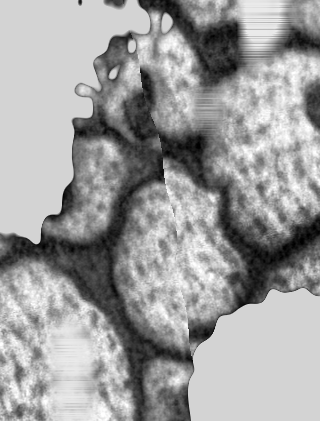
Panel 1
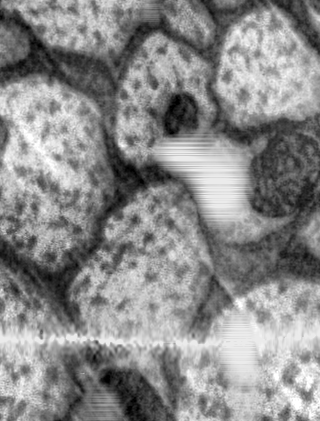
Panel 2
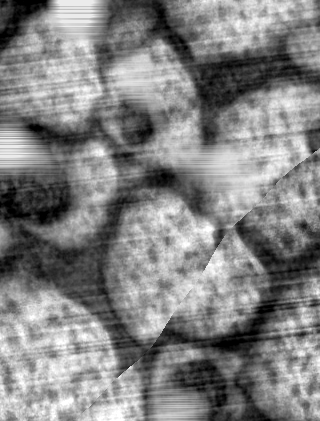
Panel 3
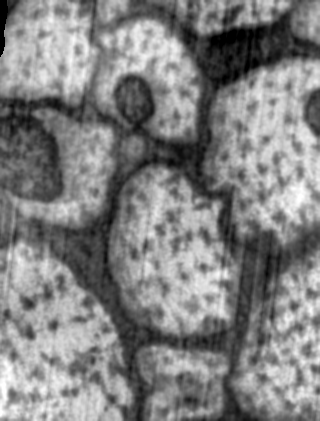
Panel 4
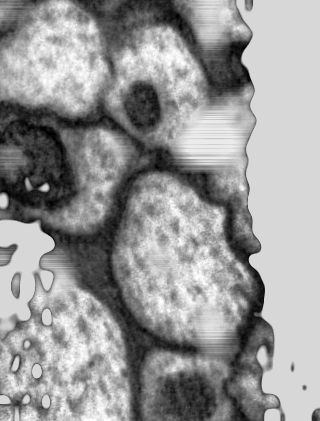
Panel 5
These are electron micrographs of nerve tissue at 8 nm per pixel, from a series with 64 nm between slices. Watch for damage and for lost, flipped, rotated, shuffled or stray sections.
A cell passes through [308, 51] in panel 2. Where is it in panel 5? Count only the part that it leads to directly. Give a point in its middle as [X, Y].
[55, 60]

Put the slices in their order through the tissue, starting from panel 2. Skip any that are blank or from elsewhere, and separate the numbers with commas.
2, 3, 5, 1, 4

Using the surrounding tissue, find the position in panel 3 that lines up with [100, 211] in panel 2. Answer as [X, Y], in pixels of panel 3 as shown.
[219, 221]

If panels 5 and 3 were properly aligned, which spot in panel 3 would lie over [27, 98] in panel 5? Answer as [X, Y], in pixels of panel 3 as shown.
[17, 108]

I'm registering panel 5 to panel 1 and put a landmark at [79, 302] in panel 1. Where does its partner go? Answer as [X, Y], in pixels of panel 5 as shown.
[75, 290]

